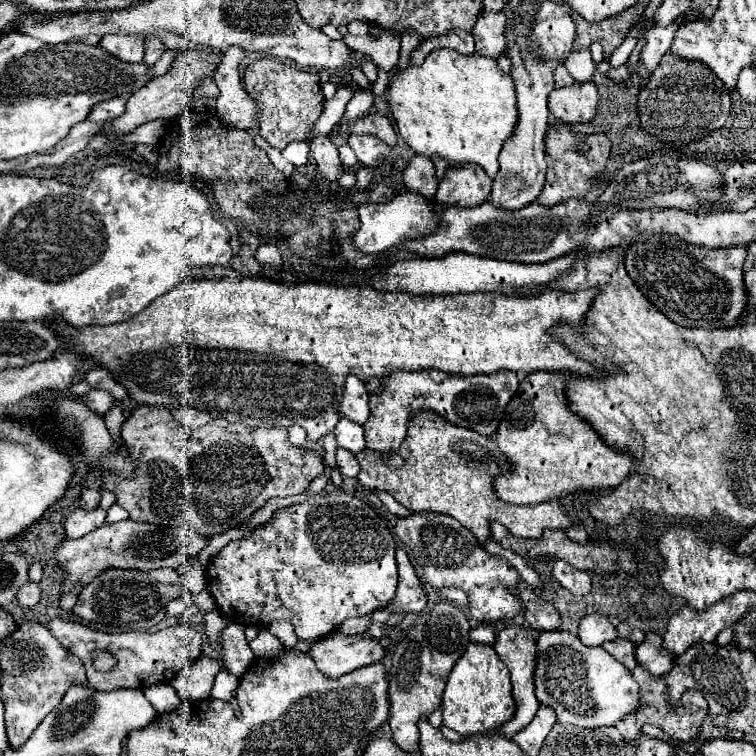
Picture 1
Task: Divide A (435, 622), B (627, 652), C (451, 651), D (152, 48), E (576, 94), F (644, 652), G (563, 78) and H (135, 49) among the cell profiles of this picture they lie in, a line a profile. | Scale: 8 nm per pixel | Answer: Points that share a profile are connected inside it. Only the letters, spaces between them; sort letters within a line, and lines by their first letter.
A C
B
D
E
F
G
H

